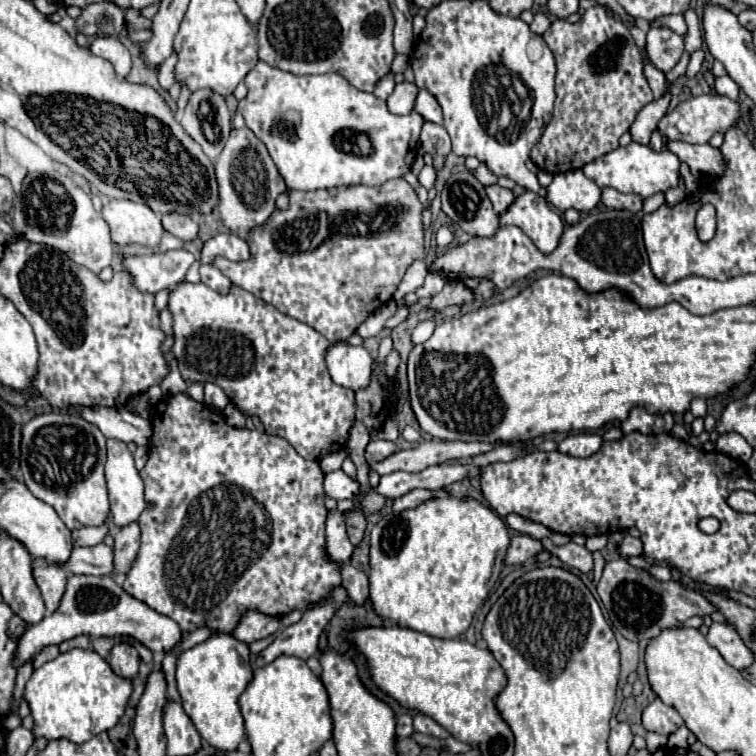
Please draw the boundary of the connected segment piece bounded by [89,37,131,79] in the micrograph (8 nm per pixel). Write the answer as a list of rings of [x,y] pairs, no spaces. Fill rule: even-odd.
[[[95,37],[95,41],[91,43],[91,53],[97,55],[97,57],[103,57],[107,59],[113,69],[115,69],[115,75],[117,77],[127,77],[129,71],[131,71],[131,55],[129,51],[123,47],[123,43],[115,37]]]

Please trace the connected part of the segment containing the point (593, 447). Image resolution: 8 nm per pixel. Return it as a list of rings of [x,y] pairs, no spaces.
[[[577,433],[577,435],[565,437],[557,445],[557,451],[571,455],[571,457],[591,457],[593,453],[599,451],[601,443],[603,443],[603,439],[595,433]]]

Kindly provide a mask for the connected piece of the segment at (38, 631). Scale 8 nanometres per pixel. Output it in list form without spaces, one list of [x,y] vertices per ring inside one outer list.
[[[71,575],[67,579],[67,589],[65,589],[65,595],[61,599],[59,609],[51,617],[45,617],[39,625],[29,625],[29,629],[23,633],[23,637],[17,643],[17,651],[15,651],[15,657],[13,657],[11,665],[15,665],[15,669],[19,669],[27,661],[33,663],[35,657],[45,647],[49,647],[49,645],[61,645],[63,641],[69,641],[69,639],[79,637],[79,635],[87,635],[91,639],[95,639],[95,637],[129,639],[131,637],[135,641],[139,641],[141,645],[145,645],[147,649],[151,649],[153,653],[167,653],[167,651],[171,651],[181,641],[181,629],[179,629],[179,625],[173,619],[169,619],[169,617],[153,611],[143,601],[137,601],[135,597],[131,597],[123,587],[119,587],[115,583],[113,575],[101,575],[101,577],[95,577],[95,575]]]

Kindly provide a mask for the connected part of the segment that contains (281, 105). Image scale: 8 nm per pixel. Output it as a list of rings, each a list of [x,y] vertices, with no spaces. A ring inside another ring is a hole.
[[[259,61],[245,77],[245,85],[249,93],[239,101],[239,113],[255,137],[269,149],[287,189],[315,191],[359,183],[381,185],[387,179],[403,177],[415,159],[415,145],[423,125],[421,115],[415,111],[405,117],[393,115],[385,101],[351,87],[341,75],[297,77]],[[359,135],[369,139],[369,155],[361,153],[357,145]]]

